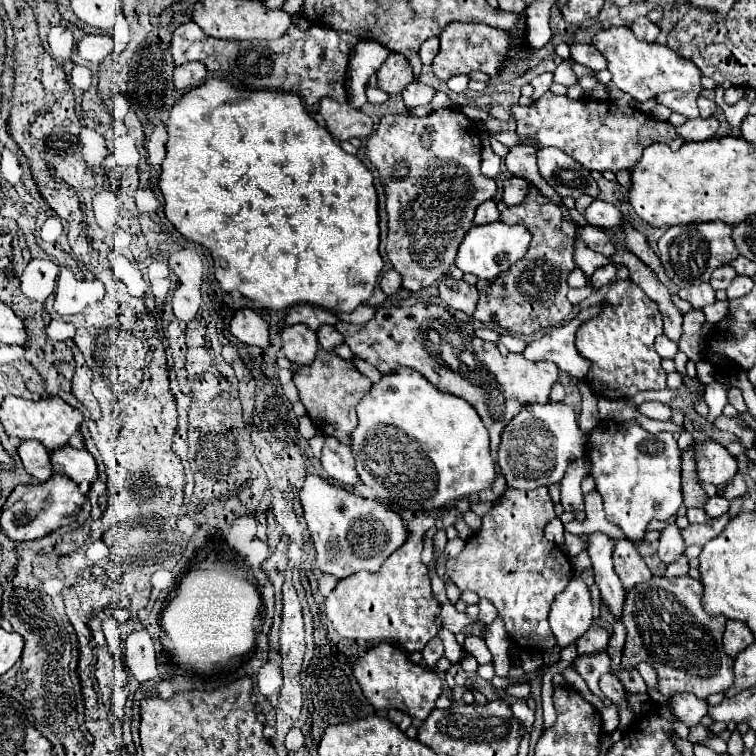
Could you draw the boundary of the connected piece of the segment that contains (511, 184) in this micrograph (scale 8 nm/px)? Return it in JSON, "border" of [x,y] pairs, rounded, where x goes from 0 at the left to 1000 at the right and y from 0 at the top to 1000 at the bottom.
{"border":[[[675,234],[667,239],[667,253],[664,253],[664,266],[675,274],[675,271],[685,271],[690,269],[690,263],[696,261],[698,253],[698,239],[688,237],[688,234]]]}

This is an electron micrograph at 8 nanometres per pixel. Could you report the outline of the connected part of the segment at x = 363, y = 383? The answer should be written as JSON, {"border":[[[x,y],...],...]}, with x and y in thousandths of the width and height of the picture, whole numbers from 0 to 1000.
{"border":[[[423,462],[410,483],[399,483],[389,493],[389,507],[394,512],[397,530],[402,533],[405,546],[415,557],[421,573],[442,575],[444,581],[452,581],[452,586],[463,586],[460,575],[474,562],[471,536],[489,517],[492,504],[476,496],[474,488],[466,483],[466,478],[447,472],[442,464]]]}

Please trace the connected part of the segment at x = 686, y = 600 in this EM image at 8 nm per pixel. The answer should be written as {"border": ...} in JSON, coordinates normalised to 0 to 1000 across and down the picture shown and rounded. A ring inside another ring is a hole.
{"border":[[[862,761],[854,771],[836,776],[825,795],[823,824],[828,829],[828,853],[823,882],[836,888],[847,874],[865,882],[870,893],[868,911],[876,919],[918,917],[934,925],[942,917],[958,917],[971,903],[971,872],[955,861],[958,816],[939,816],[929,806],[929,771],[907,763],[881,766]]]}

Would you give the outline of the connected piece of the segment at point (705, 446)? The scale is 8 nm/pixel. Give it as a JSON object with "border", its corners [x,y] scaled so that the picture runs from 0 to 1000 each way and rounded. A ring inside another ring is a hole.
{"border":[[[931,583],[921,586],[921,623],[926,636],[952,642],[968,634],[976,623],[976,610],[950,586],[950,583]]]}

